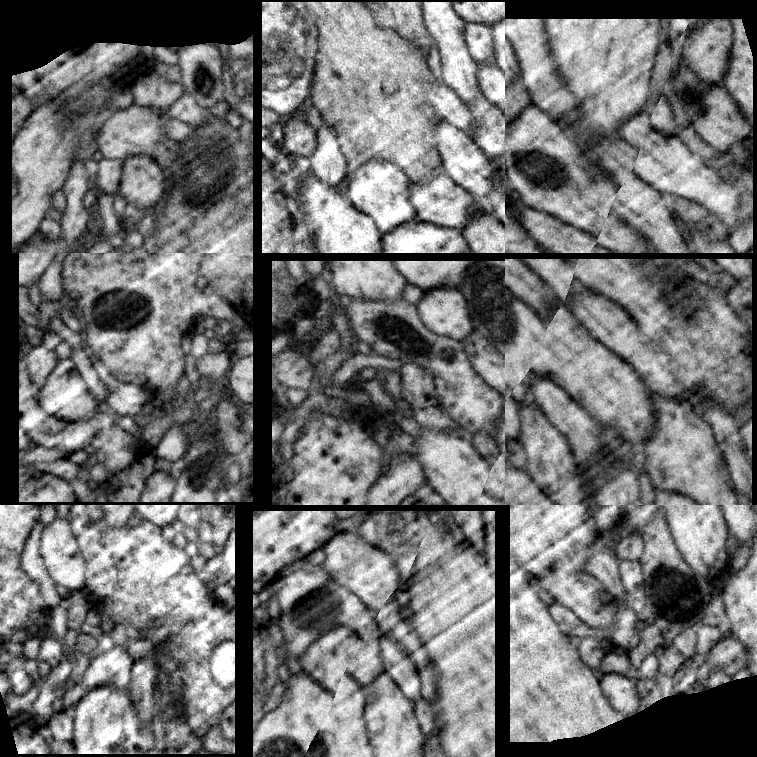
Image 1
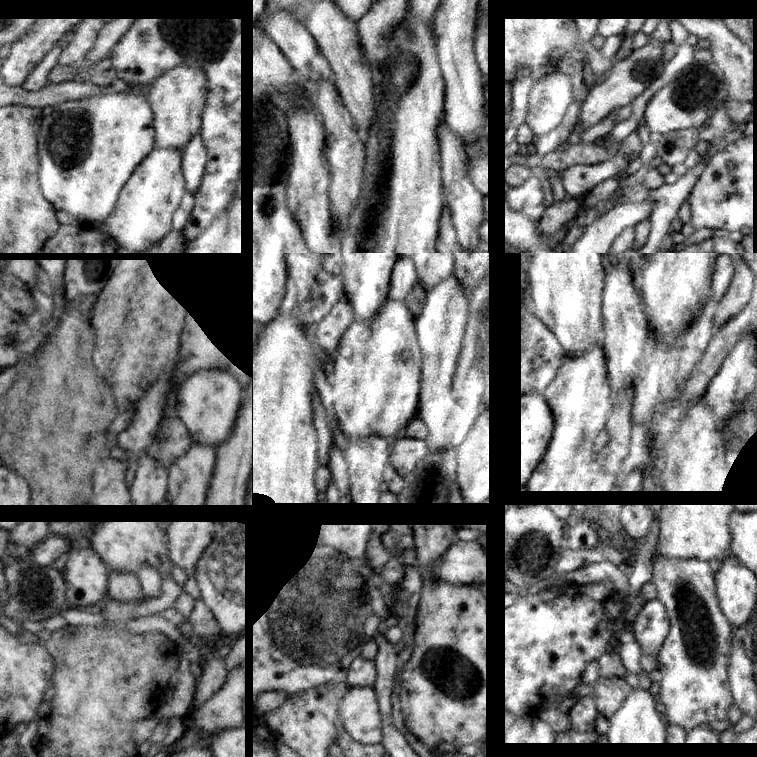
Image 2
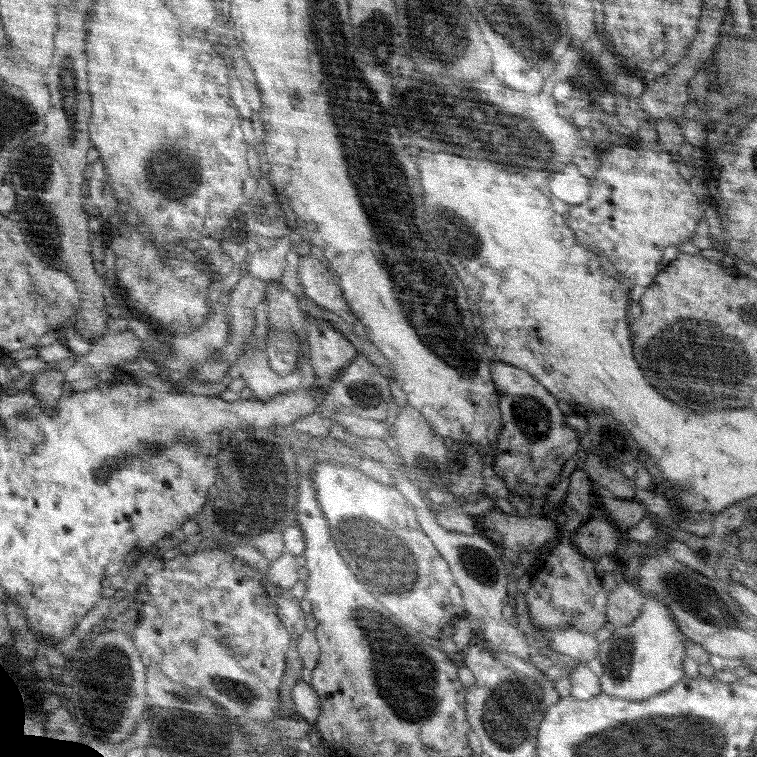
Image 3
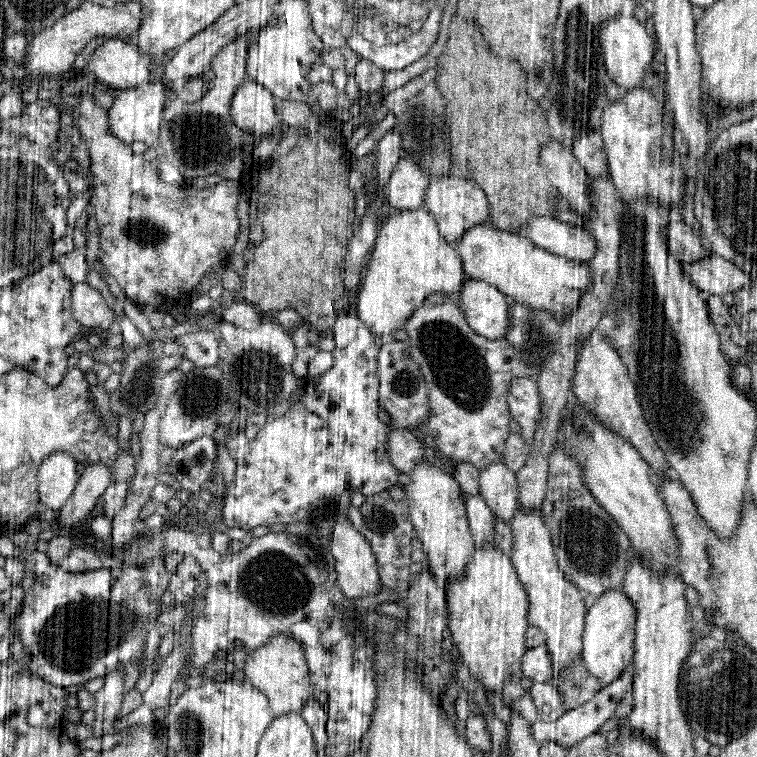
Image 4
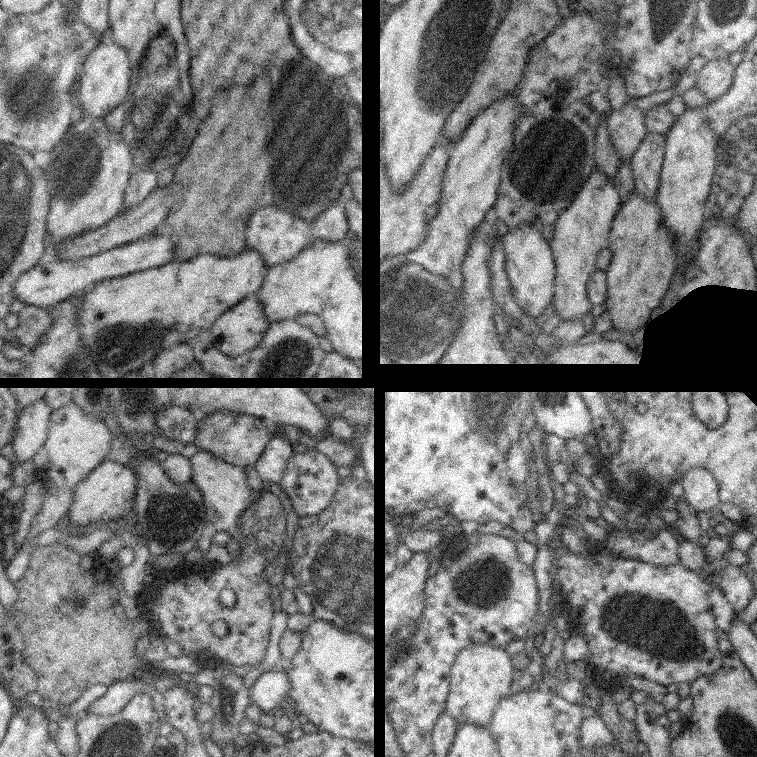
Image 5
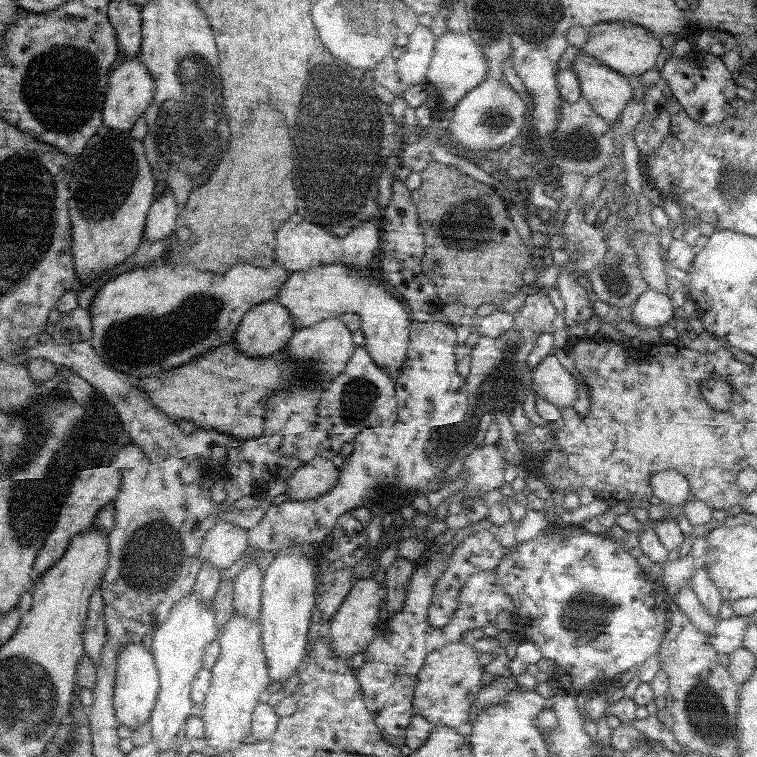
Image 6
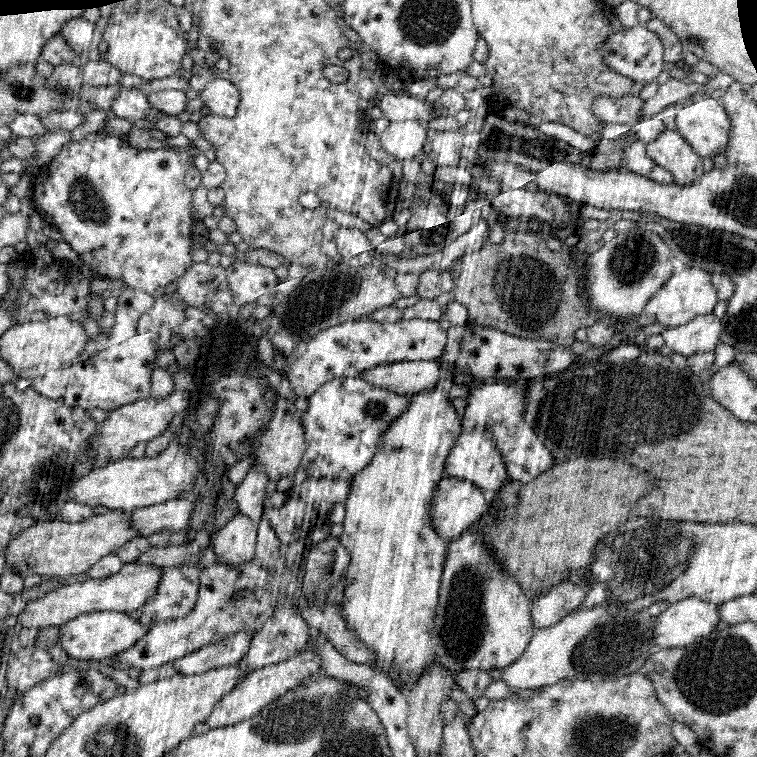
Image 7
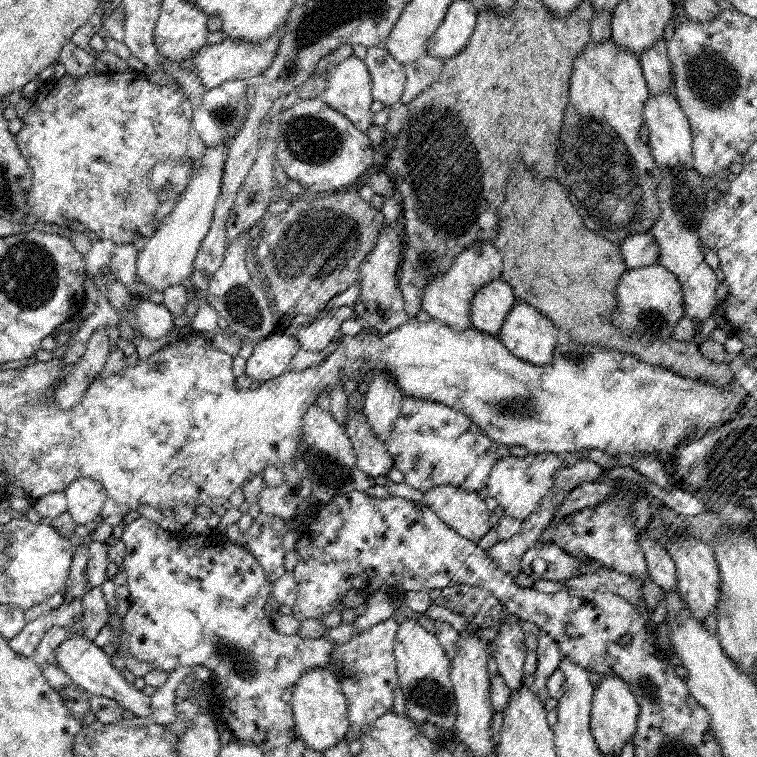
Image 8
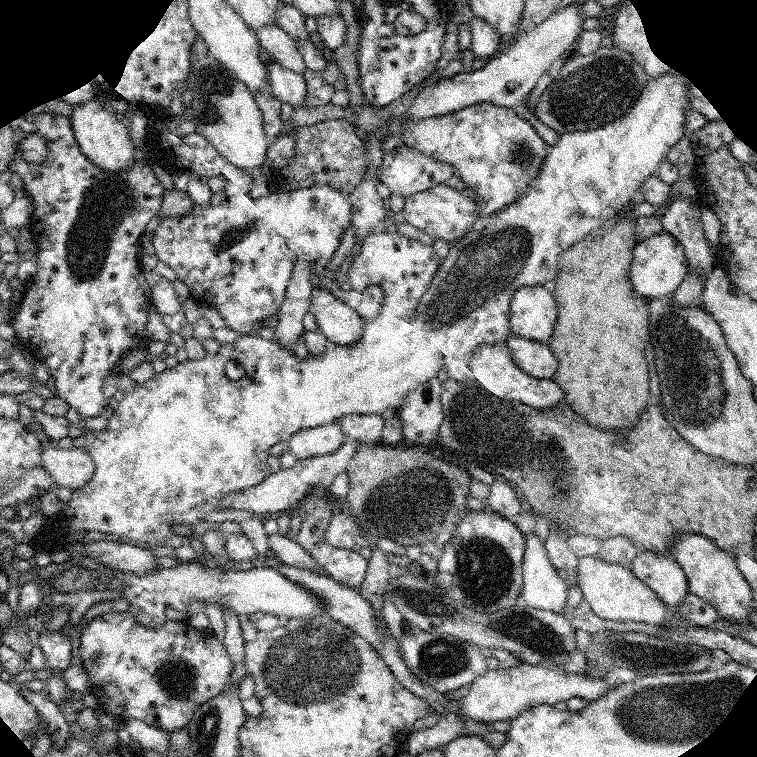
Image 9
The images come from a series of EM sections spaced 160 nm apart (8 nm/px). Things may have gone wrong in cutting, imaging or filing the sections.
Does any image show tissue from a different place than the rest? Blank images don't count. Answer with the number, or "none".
3

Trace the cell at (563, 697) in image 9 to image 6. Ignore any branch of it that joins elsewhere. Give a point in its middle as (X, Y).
(606, 92)

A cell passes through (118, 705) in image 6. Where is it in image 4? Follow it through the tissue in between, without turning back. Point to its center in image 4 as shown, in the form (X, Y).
(609, 630)

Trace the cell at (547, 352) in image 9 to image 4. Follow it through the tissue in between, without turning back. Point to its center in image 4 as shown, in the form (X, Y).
(411, 259)

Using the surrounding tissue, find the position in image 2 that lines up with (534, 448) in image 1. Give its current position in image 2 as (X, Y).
(435, 280)

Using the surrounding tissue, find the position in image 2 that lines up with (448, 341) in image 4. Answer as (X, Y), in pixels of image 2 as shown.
(704, 618)

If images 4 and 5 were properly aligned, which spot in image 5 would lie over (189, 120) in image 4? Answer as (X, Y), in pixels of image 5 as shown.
(184, 494)

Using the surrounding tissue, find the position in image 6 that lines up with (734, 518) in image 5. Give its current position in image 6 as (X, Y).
(712, 506)

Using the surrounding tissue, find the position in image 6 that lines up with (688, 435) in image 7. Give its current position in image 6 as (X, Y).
(301, 90)

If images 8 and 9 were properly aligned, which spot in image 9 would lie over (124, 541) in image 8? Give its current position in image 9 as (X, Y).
(66, 416)

